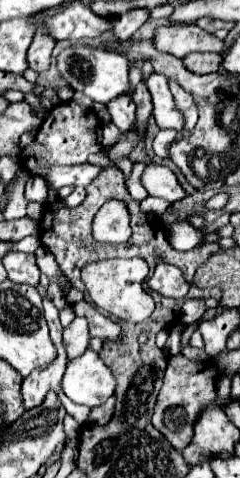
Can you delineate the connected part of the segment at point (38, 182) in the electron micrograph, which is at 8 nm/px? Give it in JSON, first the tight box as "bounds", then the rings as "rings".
{"bounds":[24,176,48,204],"rings":[[[31,176],[25,185],[24,194],[28,201],[36,201],[43,204],[48,195],[48,188],[42,178]]]}

